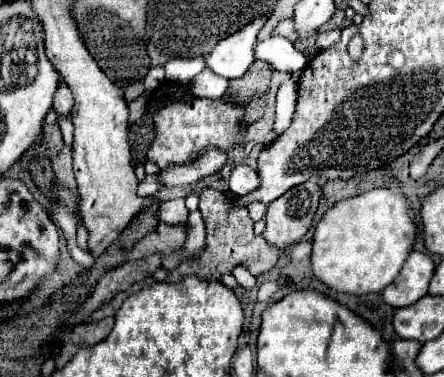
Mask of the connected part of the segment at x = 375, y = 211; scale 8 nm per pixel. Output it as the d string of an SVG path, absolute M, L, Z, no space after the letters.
M378 188L336 202L318 222L312 242L312 272L336 292L372 294L382 292L400 272L410 246L414 244L416 226L408 216L410 208L400 192Z

